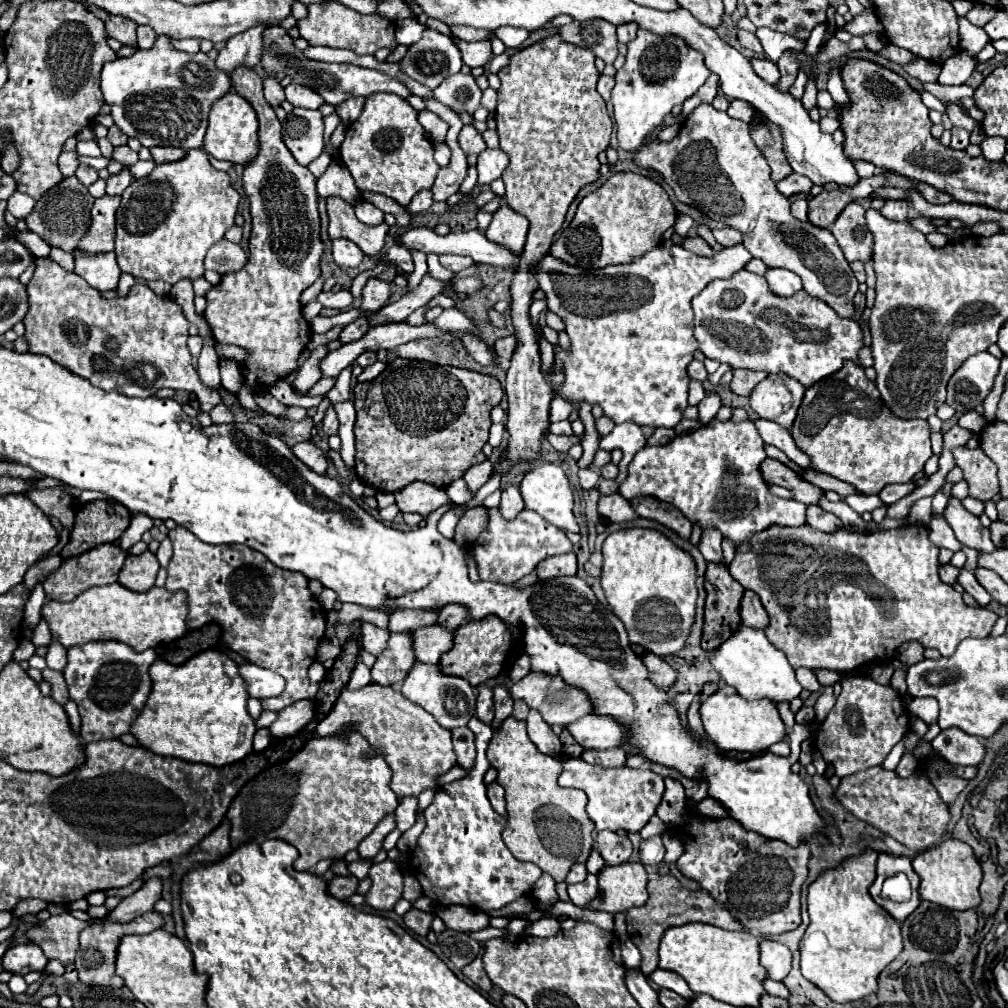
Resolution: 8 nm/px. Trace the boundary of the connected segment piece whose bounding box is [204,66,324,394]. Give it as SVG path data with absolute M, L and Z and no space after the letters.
M246 66L232 70L230 78L234 90L252 104L260 122L260 152L244 168L242 178L252 214L250 254L244 268L222 274L220 284L206 292L204 318L218 344L234 344L248 352L240 372L244 384L254 394L262 394L274 384L270 380L282 380L298 368L298 356L310 342L312 328L302 316L300 296L320 276L324 244L320 240L316 178L306 166L296 164L282 142L280 120L262 96L262 78Z

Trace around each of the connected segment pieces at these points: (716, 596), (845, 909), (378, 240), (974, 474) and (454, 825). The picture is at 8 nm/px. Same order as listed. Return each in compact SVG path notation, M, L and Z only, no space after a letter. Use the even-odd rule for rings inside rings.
M708 564L706 608L702 648L712 652L740 628L740 600L744 588L730 576L724 564Z
M866 850L864 854L844 862L840 868L826 870L808 888L810 926L806 928L804 938L800 940L802 976L814 986L818 986L832 1002L838 1004L862 1000L864 996L876 992L880 972L902 952L900 924L918 908L918 904L918 874L914 872L910 858L906 856L878 856L874 850ZM898 872L908 876L912 896L908 902L886 902L880 896L882 882L890 876L896 876ZM892 918L900 924L896 924Z
M328 198L328 218L330 238L346 238L354 242L366 256L376 256L386 244L388 226L382 222L378 226L366 226L354 216L354 208L342 198Z
M956 446L952 448L952 456L956 466L960 466L964 472L964 480L968 482L968 496L980 502L988 502L998 494L1000 486L996 480L996 466L984 456L980 448L970 450L966 446Z
M472 718L468 728L476 736L476 766L466 778L444 784L432 804L424 810L426 828L412 850L410 864L424 894L442 906L468 906L480 910L500 910L520 896L526 896L534 882L542 876L536 864L520 862L512 856L502 840L506 818L496 814L486 800L484 774L490 768L486 750L492 738L492 728Z

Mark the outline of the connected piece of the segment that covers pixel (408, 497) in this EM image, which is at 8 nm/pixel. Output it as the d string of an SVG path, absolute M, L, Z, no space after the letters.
M412 482L396 492L396 506L400 508L402 514L418 512L422 516L428 516L432 510L440 508L446 502L450 502L446 492L426 482Z

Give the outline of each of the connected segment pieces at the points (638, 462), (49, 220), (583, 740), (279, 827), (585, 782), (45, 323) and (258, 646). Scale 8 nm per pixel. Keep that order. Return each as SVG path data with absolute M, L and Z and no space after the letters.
M712 420L710 424L700 426L694 432L676 436L672 442L664 446L644 446L642 450L638 450L628 466L628 478L620 484L618 492L626 500L634 500L638 496L652 496L660 502L668 502L674 508L678 508L692 524L700 524L702 532L708 528L716 528L720 530L722 538L728 538L738 548L764 528L804 524L806 504L778 498L768 490L768 484L760 474L760 460L764 458L766 458L764 440L760 438L752 420L744 422Z
M76 176L68 178L68 188L58 188L48 192L44 200L36 202L34 212L26 218L26 224L32 232L40 234L42 240L46 240L54 248L62 248L64 252L72 252L76 248L76 240L84 236L90 224L90 208L94 204L94 198L88 194L88 188L78 182Z
M584 716L568 726L568 732L584 750L606 750L620 746L624 728L618 728L616 720L608 716Z
M348 732L348 734L342 736L342 738L320 738L320 736L316 736L316 738L312 738L298 754L294 754L288 762L284 762L280 768L268 768L266 772L262 772L260 776L256 776L256 780L250 780L250 782L240 790L240 796L236 796L236 800L232 800L232 804L230 804L228 812L226 812L226 820L230 822L230 842L232 842L232 846L236 848L236 846L248 844L248 842L262 844L262 842L268 840L268 838L284 840L284 842L296 846L296 850L298 850L298 858L296 858L294 864L292 864L294 870L298 870L298 872L308 872L310 868L316 866L316 862L326 860L326 858L330 858L330 860L340 860L340 858L344 858L344 854L346 854L348 850L356 850L358 844L376 828L376 824L378 824L386 814L392 814L392 812L396 810L396 806L398 806L398 800L396 800L394 792L390 790L390 768L388 768L388 764L384 762L382 756L366 758L366 752L372 752L372 748L368 746L368 742L366 742L358 732Z
M562 758L564 772L558 780L564 788L584 790L588 796L588 814L596 824L596 830L618 830L640 832L648 820L656 814L656 808L664 794L664 780L650 770L632 770L624 768L596 768L584 764L582 758Z
M38 258L36 272L28 284L28 302L30 310L24 318L24 338L30 344L30 352L52 358L56 364L68 368L72 374L88 380L90 384L108 392L116 390L124 396L136 398L154 396L160 388L188 390L198 396L204 412L210 412L222 402L216 390L210 390L200 382L198 372L192 366L192 356L186 346L190 322L182 314L182 306L172 296L156 296L146 284L138 282L132 286L126 298L104 300L100 292L88 286L78 274L66 272L50 258Z
M176 526L168 532L172 544L174 544L174 556L168 564L168 578L166 578L166 590L170 592L186 592L186 604L188 604L188 628L196 630L204 624L220 624L222 628L222 644L240 654L244 660L268 668L276 674L280 674L286 680L286 690L280 696L264 698L262 710L278 712L298 700L308 698L308 666L316 658L316 648L324 636L326 628L326 610L320 606L318 600L312 598L308 590L308 578L300 576L298 572L284 572L282 568L276 568L260 552L252 552L252 548L244 548L234 544L232 548L216 548L212 544L204 544L202 540L196 540L192 532L186 528Z

